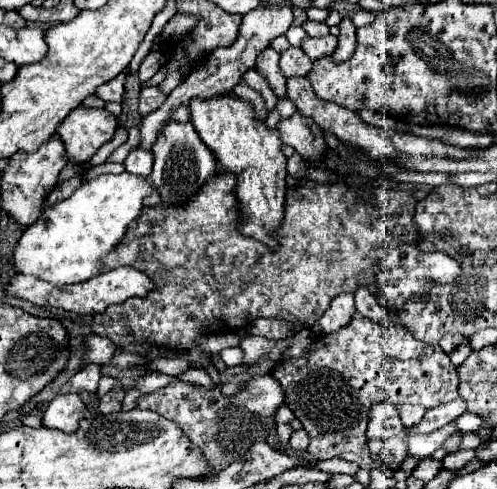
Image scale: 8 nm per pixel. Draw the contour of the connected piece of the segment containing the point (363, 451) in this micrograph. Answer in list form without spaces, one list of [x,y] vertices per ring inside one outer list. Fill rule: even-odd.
[[[360,312],[348,326],[312,342],[306,356],[280,362],[272,376],[286,394],[286,406],[310,436],[308,454],[318,460],[350,460],[368,470],[382,466],[382,458],[372,458],[366,446],[368,412],[374,404],[398,402],[436,408],[458,396],[456,366],[438,344],[422,344],[408,328],[380,326]]]

